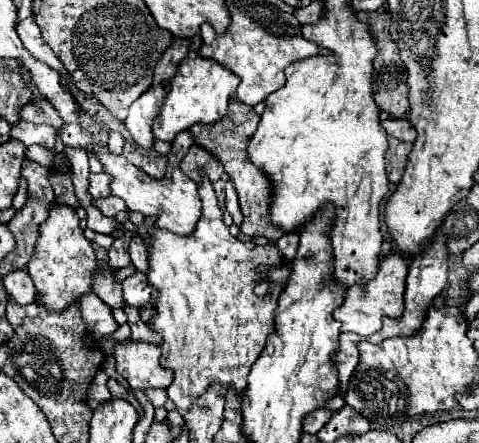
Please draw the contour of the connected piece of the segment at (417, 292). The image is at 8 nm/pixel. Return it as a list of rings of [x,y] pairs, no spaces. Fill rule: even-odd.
[[[443,226],[435,232],[435,240],[431,240],[431,244],[427,246],[427,250],[419,252],[415,258],[411,258],[411,266],[409,266],[409,276],[407,276],[407,286],[405,286],[405,310],[401,314],[401,318],[383,318],[383,328],[371,336],[367,336],[365,340],[369,340],[371,344],[379,344],[385,338],[391,336],[411,336],[413,332],[417,332],[423,324],[423,318],[427,314],[427,308],[431,306],[431,300],[447,286],[447,244],[445,244],[445,234],[443,234]]]

